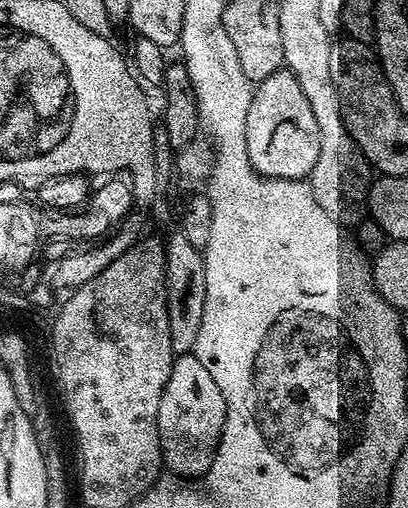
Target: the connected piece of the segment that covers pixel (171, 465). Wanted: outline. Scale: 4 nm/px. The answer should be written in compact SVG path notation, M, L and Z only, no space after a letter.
M185 346L171 351L168 362L168 378L164 378L164 386L160 390L158 413L156 414L158 459L165 475L183 482L204 479L212 470L218 457L225 425L226 403L220 394L220 386L216 386L212 374L208 374L208 366L204 366L204 358L200 358L200 354L193 346Z

